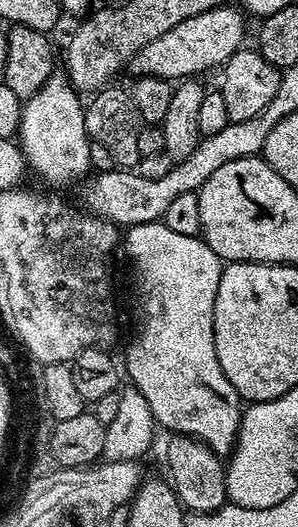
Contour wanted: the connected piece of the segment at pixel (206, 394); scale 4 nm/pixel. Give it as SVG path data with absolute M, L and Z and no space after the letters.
M158 221L156 223L144 223L143 225L135 225L134 227L128 228L128 230L126 230L123 235L123 251L126 251L126 253L129 254L129 259L131 262L133 262L134 269L137 270L137 299L139 302L141 302L141 336L139 336L138 339L133 339L130 341L129 348L127 348L125 351L125 363L123 359L124 370L126 367L126 369L129 370L130 377L133 378L130 379L132 386L136 387L138 391L141 391L143 393L143 397L147 397L147 405L151 405L151 413L153 414L154 420L156 420L160 426L162 423L162 425L165 426L167 430L169 430L169 433L191 435L193 438L198 439L200 443L207 444L207 446L212 449L216 455L222 457L228 456L230 452L232 452L234 443L237 442L237 430L241 428L243 400L241 396L238 395L235 388L233 388L231 385L231 381L227 381L227 377L219 365L219 357L215 353L215 337L213 336L213 310L215 309L215 297L217 296L217 290L219 289L219 277L221 276L221 269L223 266L222 260L218 259L217 254L214 253L214 251L211 250L209 246L207 246L204 239L200 237L182 237L180 233L174 233L173 230L167 229L167 225L164 223L164 221Z

